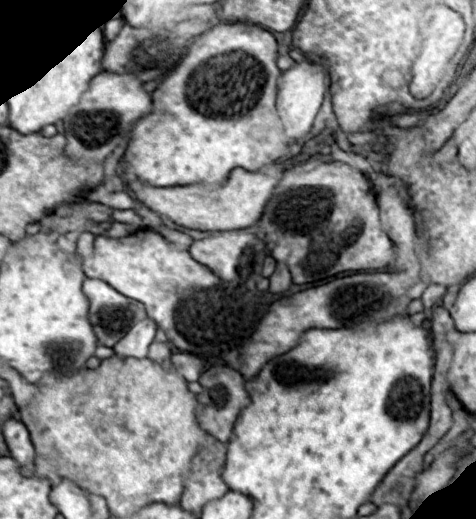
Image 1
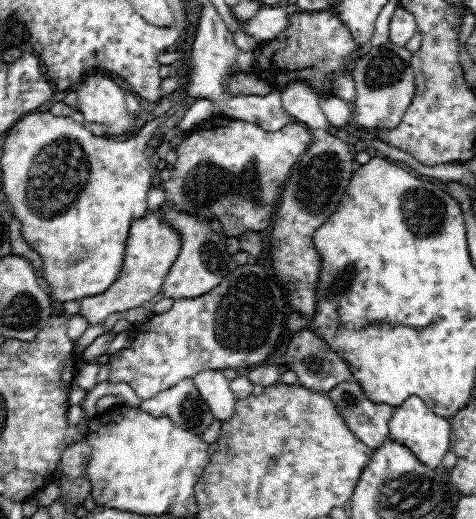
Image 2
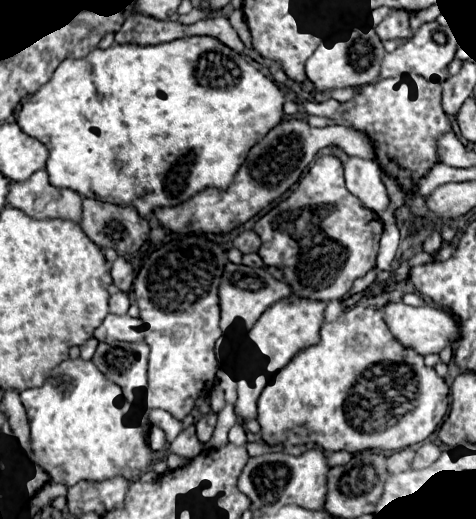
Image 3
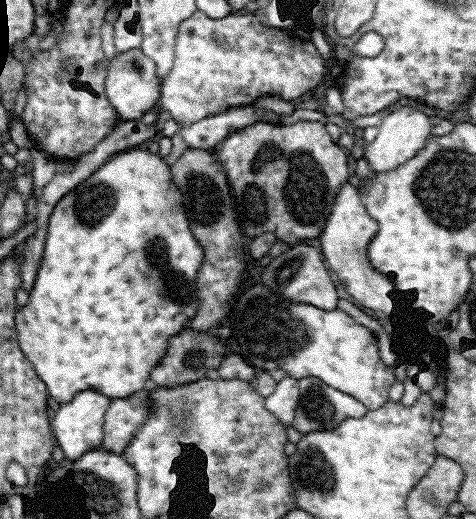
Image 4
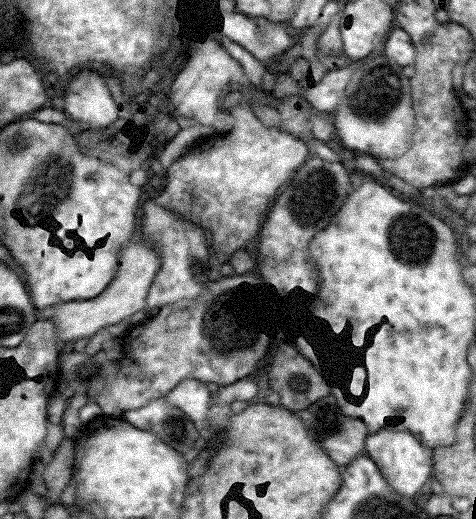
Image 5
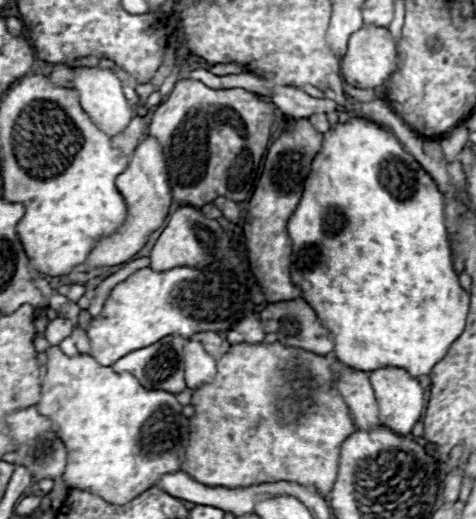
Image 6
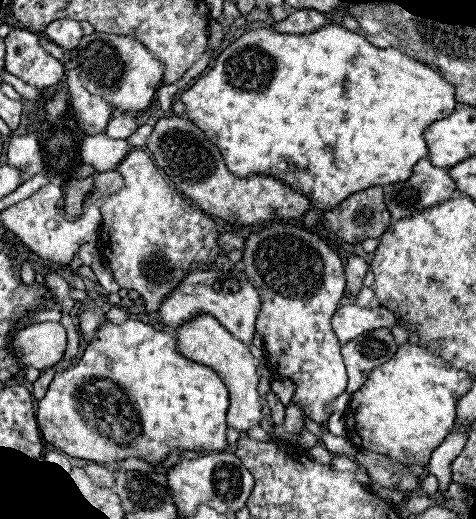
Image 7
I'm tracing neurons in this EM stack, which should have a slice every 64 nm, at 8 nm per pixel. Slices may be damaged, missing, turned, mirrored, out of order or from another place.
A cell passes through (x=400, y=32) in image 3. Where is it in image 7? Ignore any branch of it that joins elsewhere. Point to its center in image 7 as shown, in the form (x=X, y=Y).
(x=68, y=32)

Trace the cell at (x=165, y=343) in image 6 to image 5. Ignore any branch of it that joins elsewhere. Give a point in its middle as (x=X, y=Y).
(x=173, y=425)

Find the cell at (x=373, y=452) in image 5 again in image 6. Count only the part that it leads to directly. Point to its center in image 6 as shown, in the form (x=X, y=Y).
(x=401, y=396)

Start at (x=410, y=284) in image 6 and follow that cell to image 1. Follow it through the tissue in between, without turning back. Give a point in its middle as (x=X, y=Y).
(x=329, y=418)

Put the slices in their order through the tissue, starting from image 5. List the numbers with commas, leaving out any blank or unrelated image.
5, 7, 2, 3, 1, 4, 6

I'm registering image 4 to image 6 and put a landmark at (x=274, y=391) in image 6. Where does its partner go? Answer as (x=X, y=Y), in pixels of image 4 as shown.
(x=204, y=423)

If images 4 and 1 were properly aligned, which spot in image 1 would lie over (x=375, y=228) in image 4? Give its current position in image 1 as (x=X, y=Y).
(x=234, y=172)

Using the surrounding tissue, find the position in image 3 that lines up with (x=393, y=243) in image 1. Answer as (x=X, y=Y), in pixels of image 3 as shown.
(x=342, y=169)

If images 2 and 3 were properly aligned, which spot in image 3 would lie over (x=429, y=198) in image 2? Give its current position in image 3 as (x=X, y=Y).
(x=223, y=59)

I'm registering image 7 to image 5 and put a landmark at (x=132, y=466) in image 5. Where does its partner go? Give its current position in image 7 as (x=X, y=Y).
(x=400, y=397)

